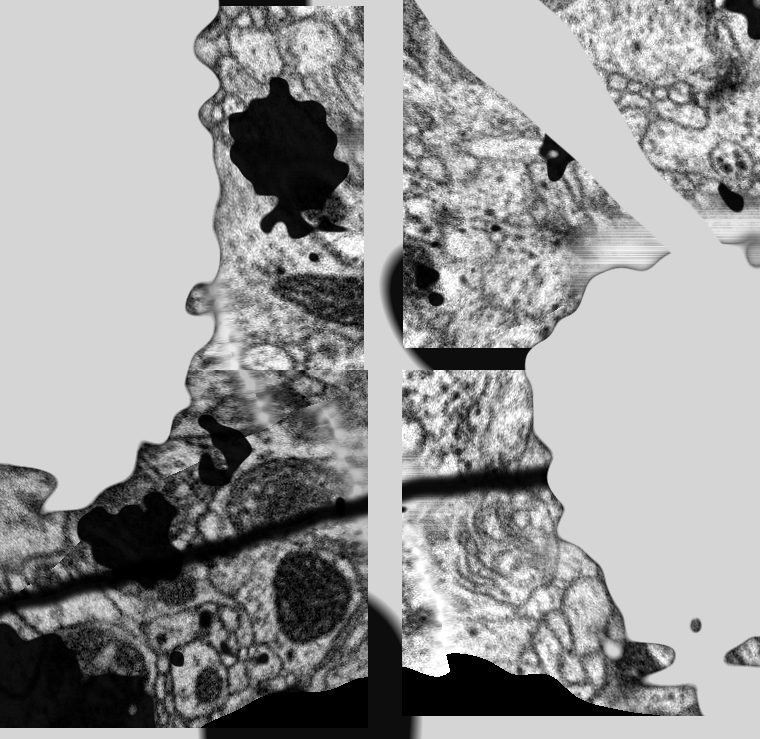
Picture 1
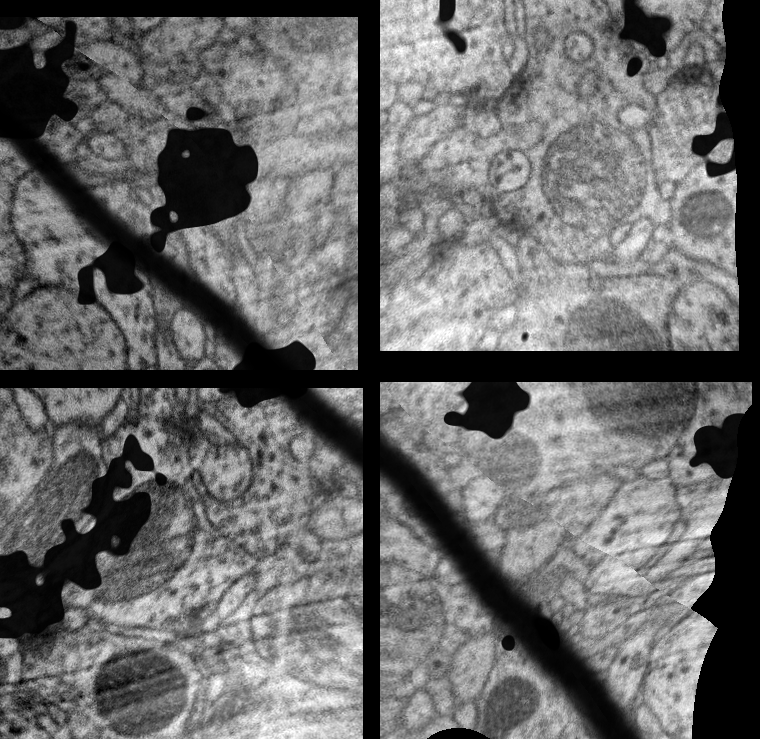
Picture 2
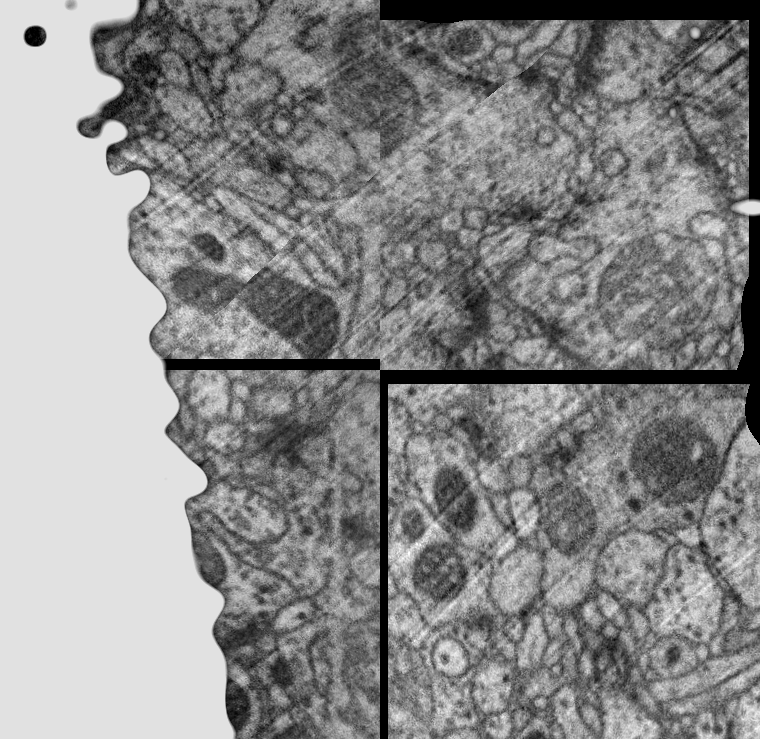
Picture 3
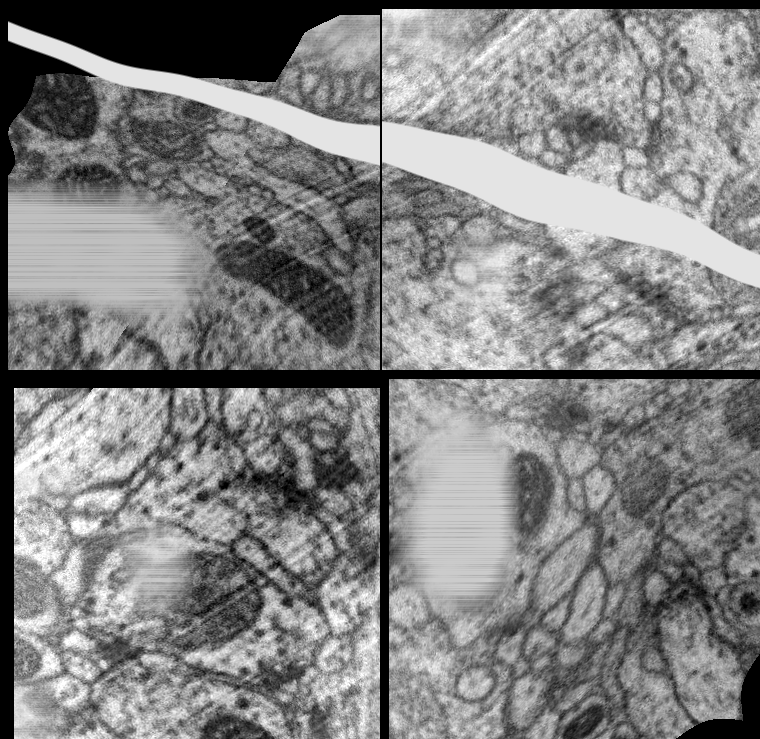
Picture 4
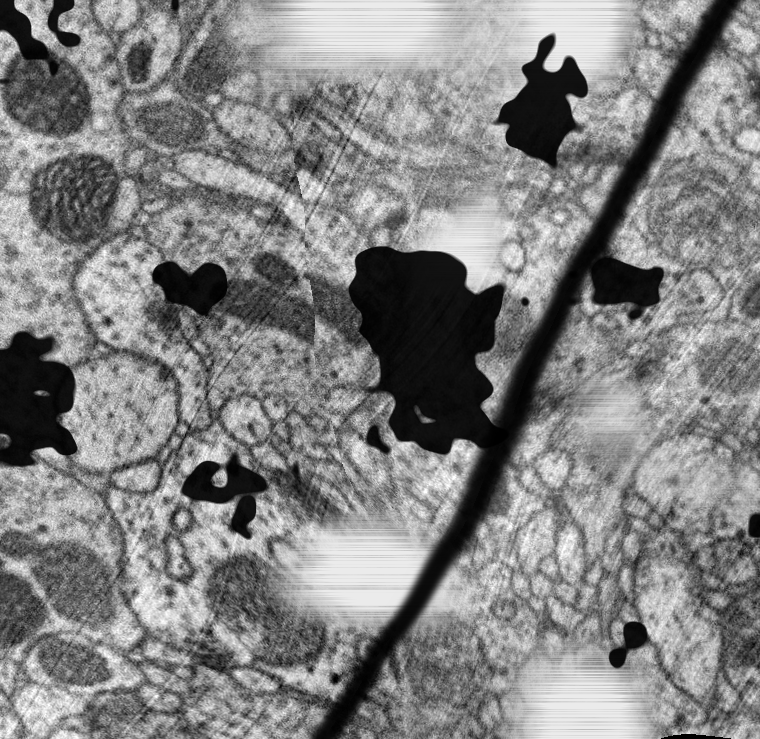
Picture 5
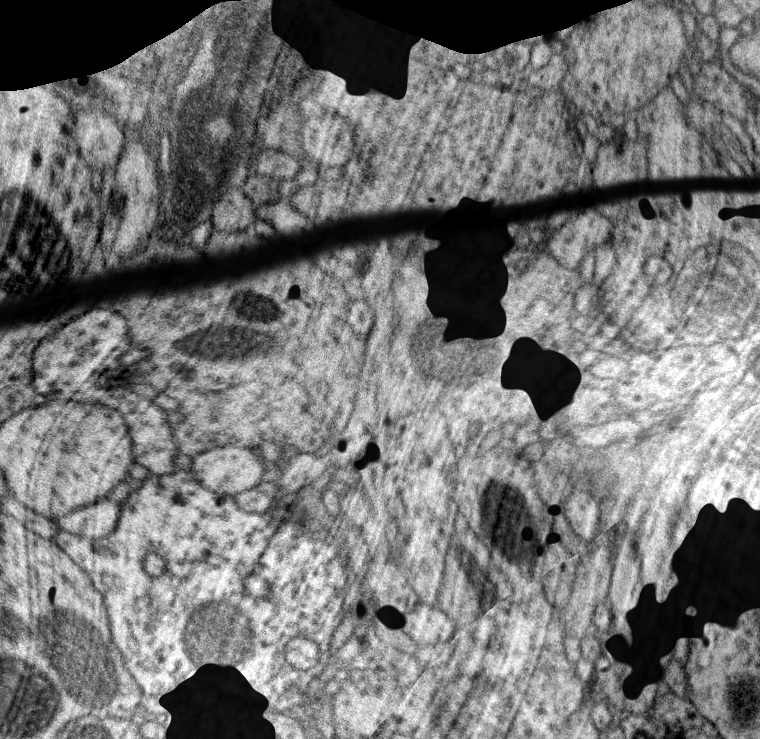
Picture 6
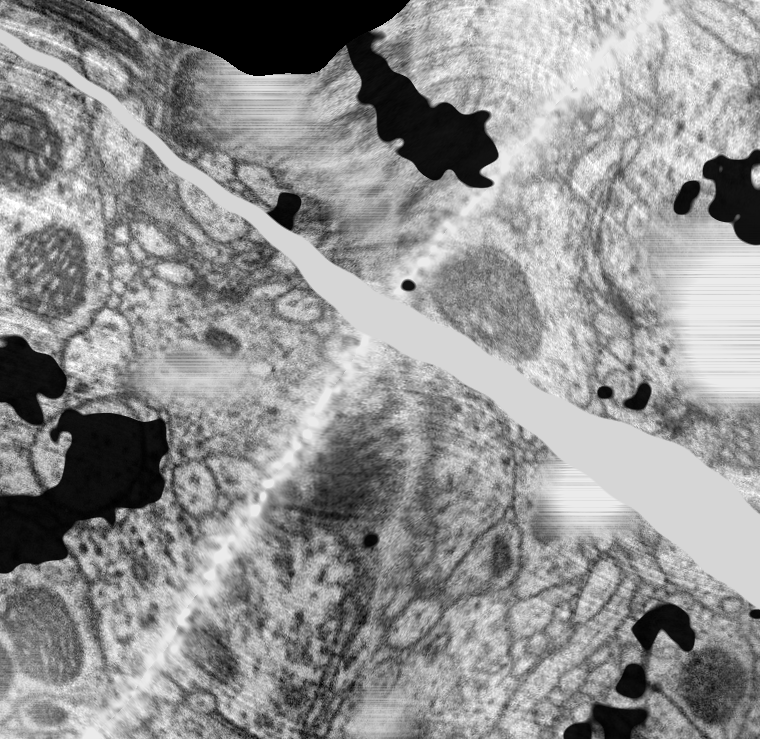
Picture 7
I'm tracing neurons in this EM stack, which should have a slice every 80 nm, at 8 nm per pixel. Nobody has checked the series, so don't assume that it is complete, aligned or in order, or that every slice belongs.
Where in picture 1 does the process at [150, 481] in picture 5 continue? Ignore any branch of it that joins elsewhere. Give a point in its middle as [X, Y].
[120, 501]

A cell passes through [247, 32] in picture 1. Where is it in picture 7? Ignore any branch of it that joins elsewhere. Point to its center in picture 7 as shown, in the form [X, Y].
[218, 218]

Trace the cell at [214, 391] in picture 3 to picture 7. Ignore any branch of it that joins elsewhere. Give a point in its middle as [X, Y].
[193, 486]

